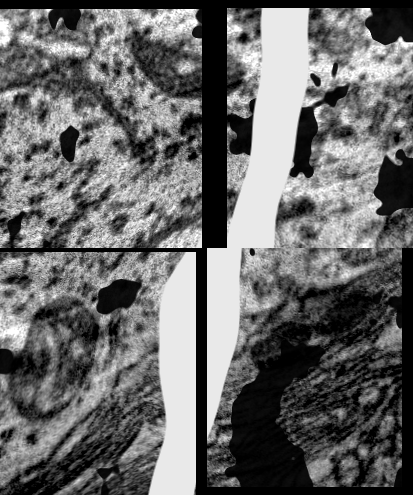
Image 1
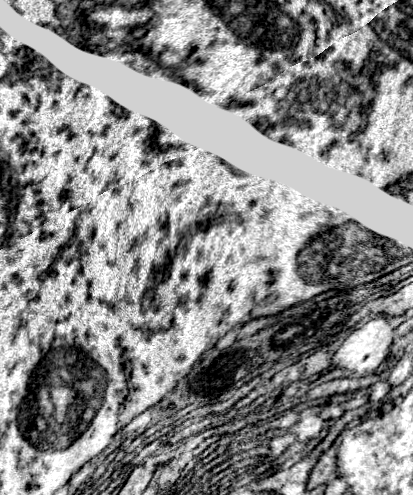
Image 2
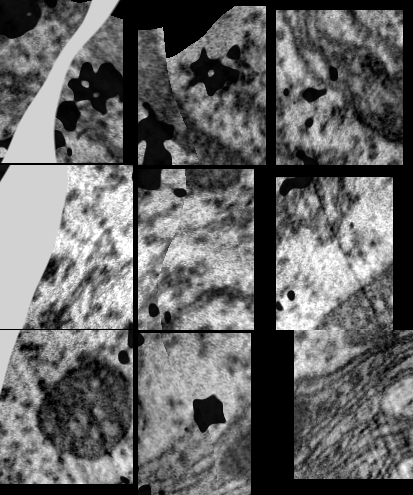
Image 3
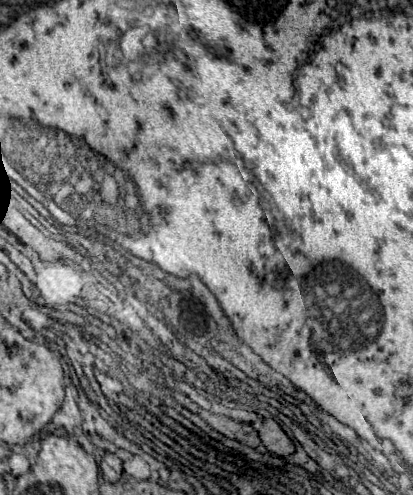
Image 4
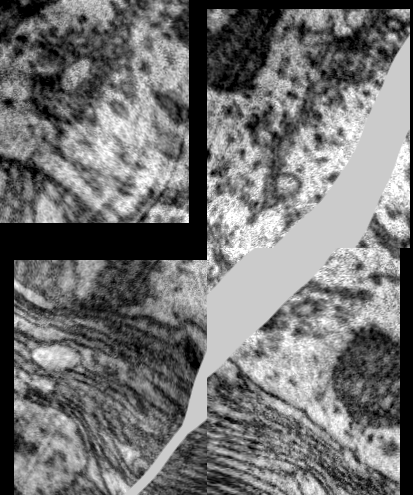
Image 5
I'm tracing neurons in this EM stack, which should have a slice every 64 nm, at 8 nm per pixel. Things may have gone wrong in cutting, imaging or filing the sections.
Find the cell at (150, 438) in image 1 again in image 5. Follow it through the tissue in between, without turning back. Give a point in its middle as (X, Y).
(315, 493)

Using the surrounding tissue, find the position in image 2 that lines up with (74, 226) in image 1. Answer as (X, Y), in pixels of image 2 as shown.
(72, 244)

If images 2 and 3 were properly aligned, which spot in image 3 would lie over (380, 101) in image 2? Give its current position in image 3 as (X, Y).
(354, 188)

